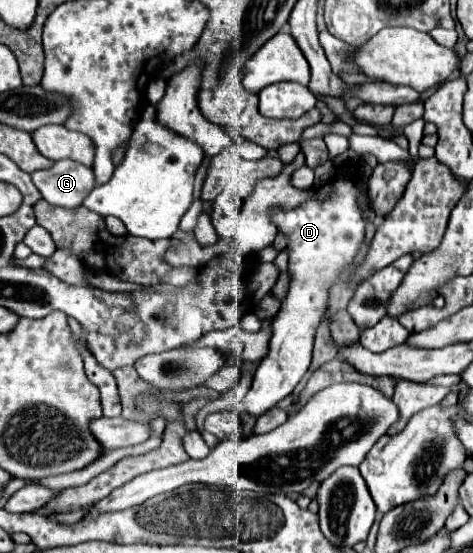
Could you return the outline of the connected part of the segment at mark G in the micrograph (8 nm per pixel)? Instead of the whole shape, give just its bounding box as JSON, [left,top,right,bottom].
[31,159,95,209]

